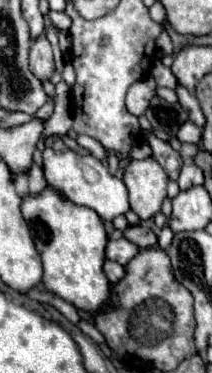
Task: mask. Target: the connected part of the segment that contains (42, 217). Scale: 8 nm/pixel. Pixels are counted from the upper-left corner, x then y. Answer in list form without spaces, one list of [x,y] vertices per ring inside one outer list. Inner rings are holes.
[[[45,187],[37,197],[25,195],[21,213],[41,255],[43,285],[77,309],[87,313],[103,311],[111,303],[111,283],[103,273],[107,233],[99,215],[89,207],[63,201],[61,193],[53,187]]]

